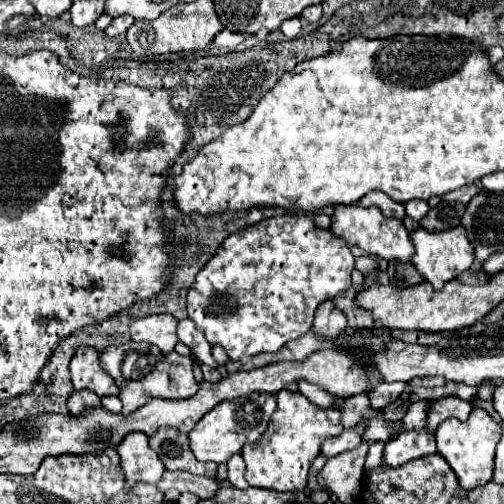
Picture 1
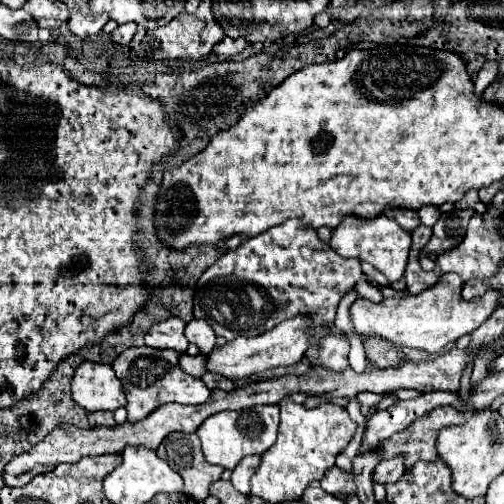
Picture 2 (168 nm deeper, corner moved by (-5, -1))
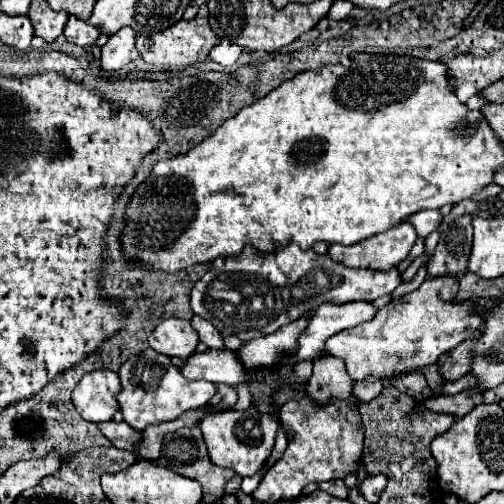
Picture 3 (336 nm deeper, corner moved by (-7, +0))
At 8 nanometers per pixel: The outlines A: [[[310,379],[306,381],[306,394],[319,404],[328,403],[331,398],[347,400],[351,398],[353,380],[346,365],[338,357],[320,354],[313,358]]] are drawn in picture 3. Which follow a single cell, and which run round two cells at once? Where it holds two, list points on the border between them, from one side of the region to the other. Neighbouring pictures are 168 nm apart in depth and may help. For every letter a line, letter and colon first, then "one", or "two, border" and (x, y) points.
A: one

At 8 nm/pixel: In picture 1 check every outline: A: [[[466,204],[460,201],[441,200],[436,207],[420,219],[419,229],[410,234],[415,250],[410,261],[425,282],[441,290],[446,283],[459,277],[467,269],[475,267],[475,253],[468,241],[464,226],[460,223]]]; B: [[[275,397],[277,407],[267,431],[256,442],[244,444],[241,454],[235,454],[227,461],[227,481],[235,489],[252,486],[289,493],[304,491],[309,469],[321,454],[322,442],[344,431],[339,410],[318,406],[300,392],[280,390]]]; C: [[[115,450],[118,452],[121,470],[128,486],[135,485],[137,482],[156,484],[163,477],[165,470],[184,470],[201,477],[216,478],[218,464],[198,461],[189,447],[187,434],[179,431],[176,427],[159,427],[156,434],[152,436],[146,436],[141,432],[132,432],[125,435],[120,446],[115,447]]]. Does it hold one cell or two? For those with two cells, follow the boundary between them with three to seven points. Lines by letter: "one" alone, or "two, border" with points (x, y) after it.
A: two, border (461, 224), (444, 230), (433, 231), (427, 230), (422, 226), (420, 227)
B: two, border (241, 454), (245, 464), (244, 478), (249, 485)
C: two, border (149, 436), (148, 444), (159, 456), (165, 469)

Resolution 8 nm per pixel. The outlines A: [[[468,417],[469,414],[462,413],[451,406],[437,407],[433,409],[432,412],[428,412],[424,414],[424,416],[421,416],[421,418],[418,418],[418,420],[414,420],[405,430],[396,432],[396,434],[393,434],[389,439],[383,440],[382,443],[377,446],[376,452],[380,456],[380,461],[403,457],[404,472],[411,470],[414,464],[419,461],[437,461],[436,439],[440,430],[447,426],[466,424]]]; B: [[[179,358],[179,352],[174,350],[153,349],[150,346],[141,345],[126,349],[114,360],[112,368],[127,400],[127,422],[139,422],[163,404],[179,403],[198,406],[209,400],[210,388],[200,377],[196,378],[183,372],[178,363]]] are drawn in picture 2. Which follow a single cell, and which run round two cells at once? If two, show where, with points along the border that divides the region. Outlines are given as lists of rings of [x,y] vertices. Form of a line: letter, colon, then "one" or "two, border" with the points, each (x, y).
A: one
B: one

